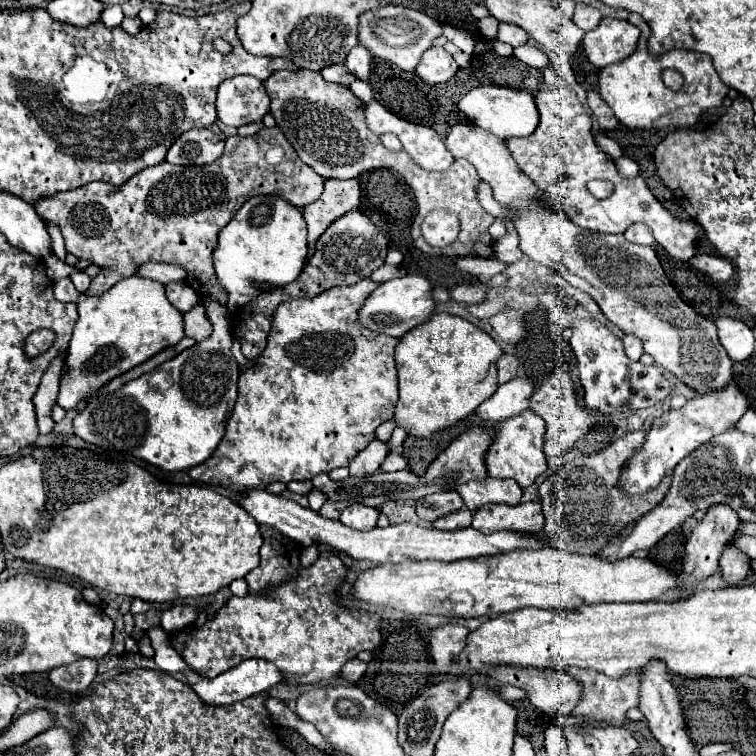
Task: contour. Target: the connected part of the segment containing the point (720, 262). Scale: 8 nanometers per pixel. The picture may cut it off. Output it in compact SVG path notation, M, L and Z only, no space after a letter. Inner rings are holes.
M698 254L690 260L690 266L718 282L728 282L734 276L734 266L730 260L722 256L710 256L710 254Z

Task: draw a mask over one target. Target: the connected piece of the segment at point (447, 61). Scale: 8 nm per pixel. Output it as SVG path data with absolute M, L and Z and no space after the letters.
M434 46L426 50L420 60L420 66L416 68L416 74L428 84L442 84L450 80L456 72L458 72L458 64L442 46Z

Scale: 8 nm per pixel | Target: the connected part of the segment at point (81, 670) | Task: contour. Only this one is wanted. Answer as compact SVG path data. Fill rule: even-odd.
M84 658L66 666L52 668L48 674L50 682L70 694L82 694L96 678L96 660Z

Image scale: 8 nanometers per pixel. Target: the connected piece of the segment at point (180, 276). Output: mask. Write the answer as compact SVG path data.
M148 262L144 266L140 266L138 270L140 276L146 276L146 278L152 278L152 280L158 280L162 284L168 282L185 282L186 271L175 264L158 264L158 262Z

